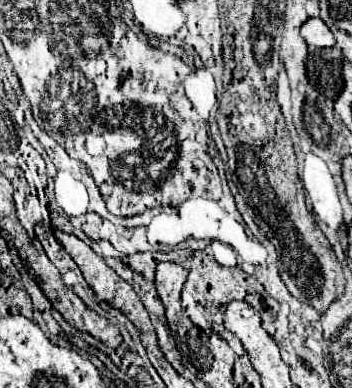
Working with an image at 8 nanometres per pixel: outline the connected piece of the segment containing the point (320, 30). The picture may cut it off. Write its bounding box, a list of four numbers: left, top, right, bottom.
[301,18,335,48]

